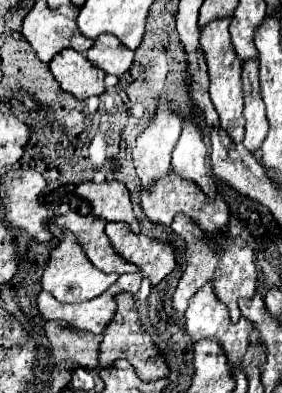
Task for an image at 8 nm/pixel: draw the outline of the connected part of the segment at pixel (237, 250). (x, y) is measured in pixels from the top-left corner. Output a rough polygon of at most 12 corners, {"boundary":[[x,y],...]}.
{"boundary":[[184,215],[172,231],[186,243],[186,271],[172,307],[212,283],[240,319],[256,293],[254,239],[238,217],[212,241]]}

